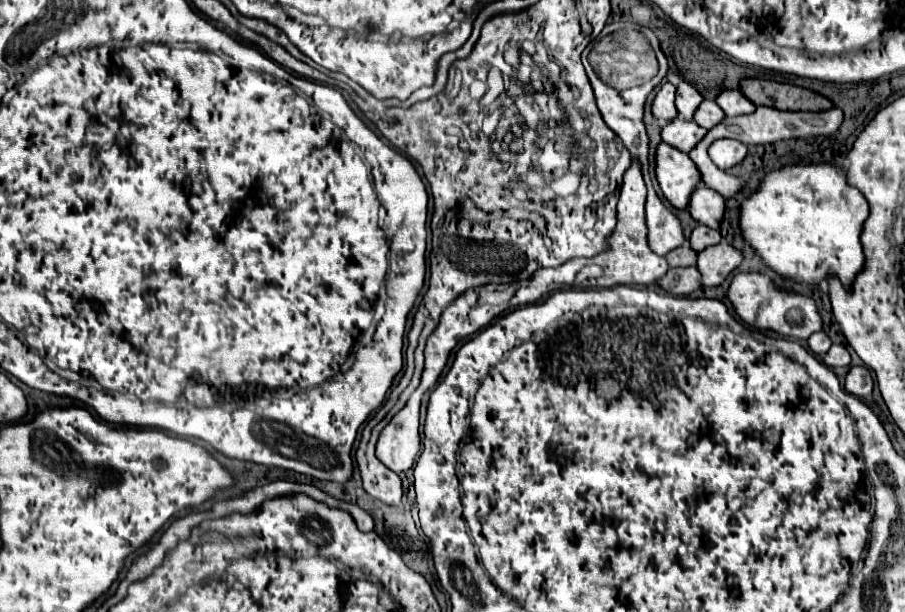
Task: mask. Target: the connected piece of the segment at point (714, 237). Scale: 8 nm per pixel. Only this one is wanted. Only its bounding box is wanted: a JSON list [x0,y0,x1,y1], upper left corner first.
[691,225,723,251]

